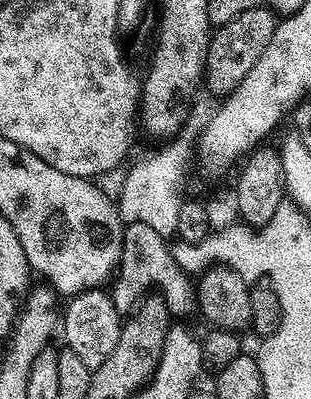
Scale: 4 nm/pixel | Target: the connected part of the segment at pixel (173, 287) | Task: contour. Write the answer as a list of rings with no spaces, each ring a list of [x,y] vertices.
[[[125,223],[124,228],[121,261],[111,283],[111,298],[115,309],[122,313],[132,312],[141,300],[155,289],[169,310],[170,316],[194,314],[197,288],[189,272],[184,271],[173,260],[173,252],[167,243],[165,247],[166,236],[155,233],[155,229],[142,223]]]

